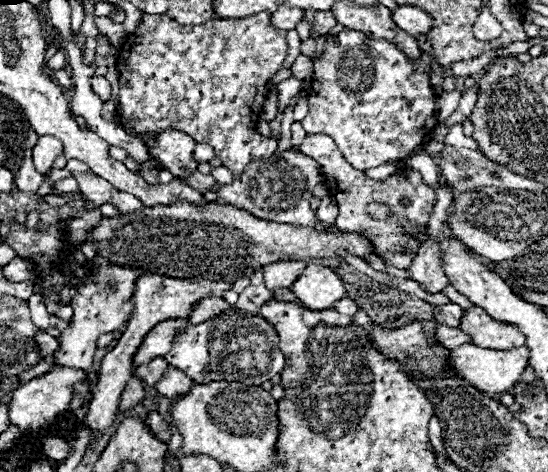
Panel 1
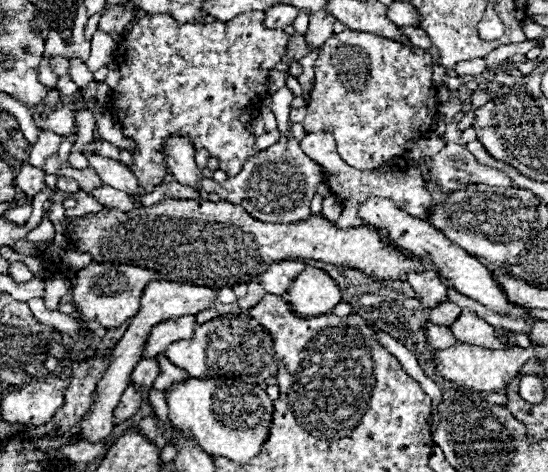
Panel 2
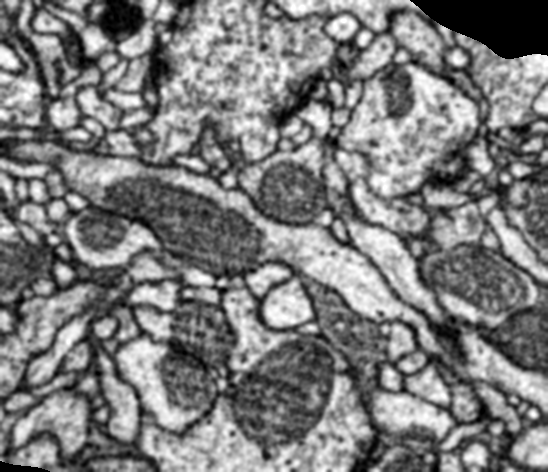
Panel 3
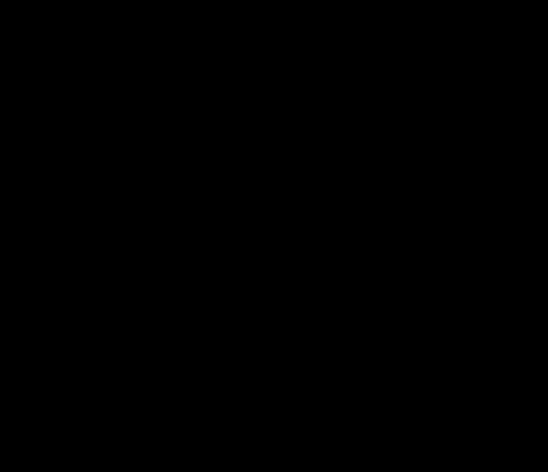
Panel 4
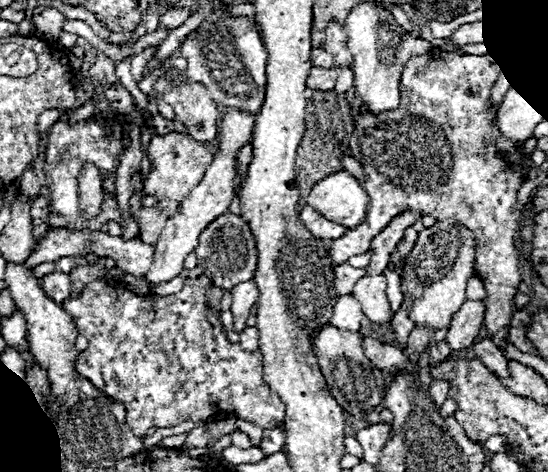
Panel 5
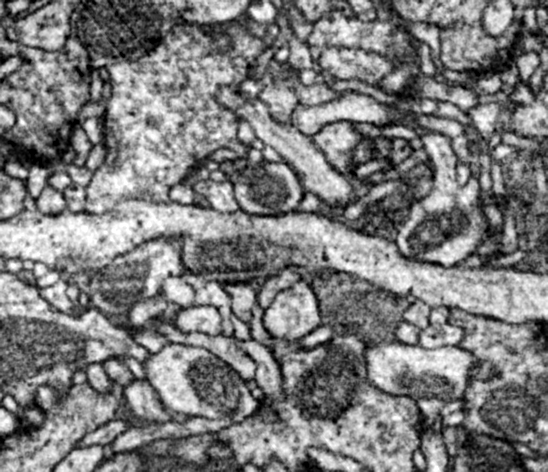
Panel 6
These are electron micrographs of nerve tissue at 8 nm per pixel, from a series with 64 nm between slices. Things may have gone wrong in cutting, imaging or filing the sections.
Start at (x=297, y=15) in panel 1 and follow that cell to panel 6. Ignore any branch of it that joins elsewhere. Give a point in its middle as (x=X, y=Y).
(x=263, y=12)

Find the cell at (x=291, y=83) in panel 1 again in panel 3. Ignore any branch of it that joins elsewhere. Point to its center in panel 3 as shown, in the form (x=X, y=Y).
(x=289, y=187)

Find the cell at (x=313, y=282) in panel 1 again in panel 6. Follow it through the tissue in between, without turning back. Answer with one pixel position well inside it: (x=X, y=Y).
(x=295, y=314)

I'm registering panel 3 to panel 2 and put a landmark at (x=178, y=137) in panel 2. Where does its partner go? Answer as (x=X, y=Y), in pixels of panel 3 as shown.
(x=213, y=112)

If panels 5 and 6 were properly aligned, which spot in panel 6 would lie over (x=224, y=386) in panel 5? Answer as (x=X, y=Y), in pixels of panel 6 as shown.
(x=136, y=158)

